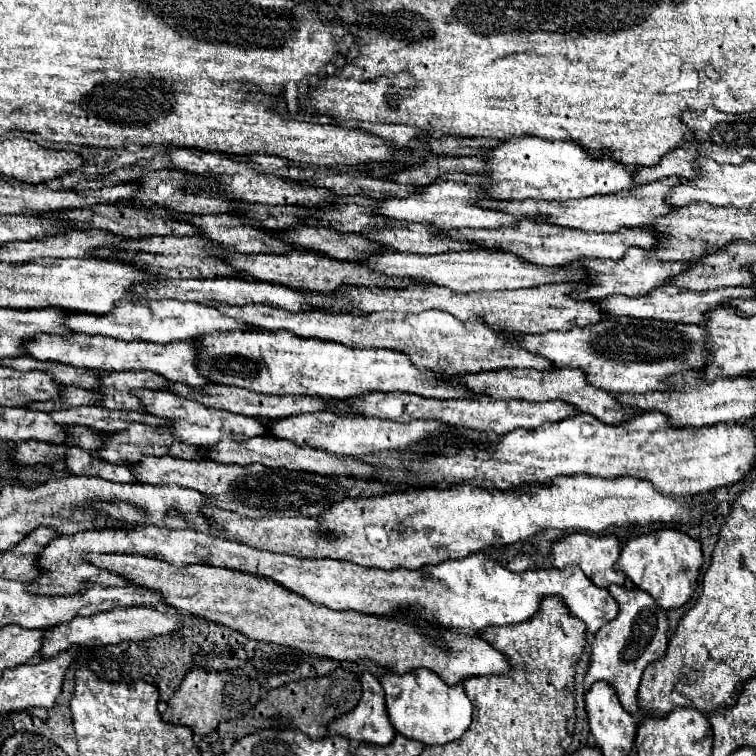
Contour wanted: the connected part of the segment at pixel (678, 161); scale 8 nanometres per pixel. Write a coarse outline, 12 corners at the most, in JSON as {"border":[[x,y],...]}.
{"border":[[693,142],[665,154],[655,166],[635,168],[637,184],[667,176],[695,178]]}

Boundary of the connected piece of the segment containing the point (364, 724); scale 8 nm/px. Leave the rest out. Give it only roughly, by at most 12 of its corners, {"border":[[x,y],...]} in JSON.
{"border":[[361,676],[359,704],[329,724],[329,734],[385,746],[395,728],[383,688]]}

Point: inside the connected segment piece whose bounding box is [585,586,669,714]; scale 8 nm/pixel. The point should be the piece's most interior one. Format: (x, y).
(623, 648)

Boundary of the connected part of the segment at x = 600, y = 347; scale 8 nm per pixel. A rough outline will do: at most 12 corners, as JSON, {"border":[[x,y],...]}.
{"border":[[605,318],[513,340],[611,394],[705,366],[705,330]]}

